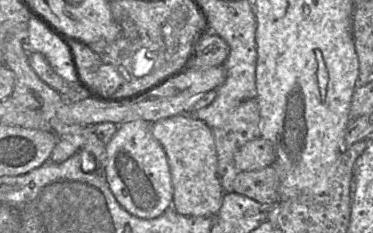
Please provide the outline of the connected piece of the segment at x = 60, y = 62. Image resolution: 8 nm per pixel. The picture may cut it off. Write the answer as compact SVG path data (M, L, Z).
M33 17L28 21L27 51L41 53L56 74L68 82L80 84L68 47Z

